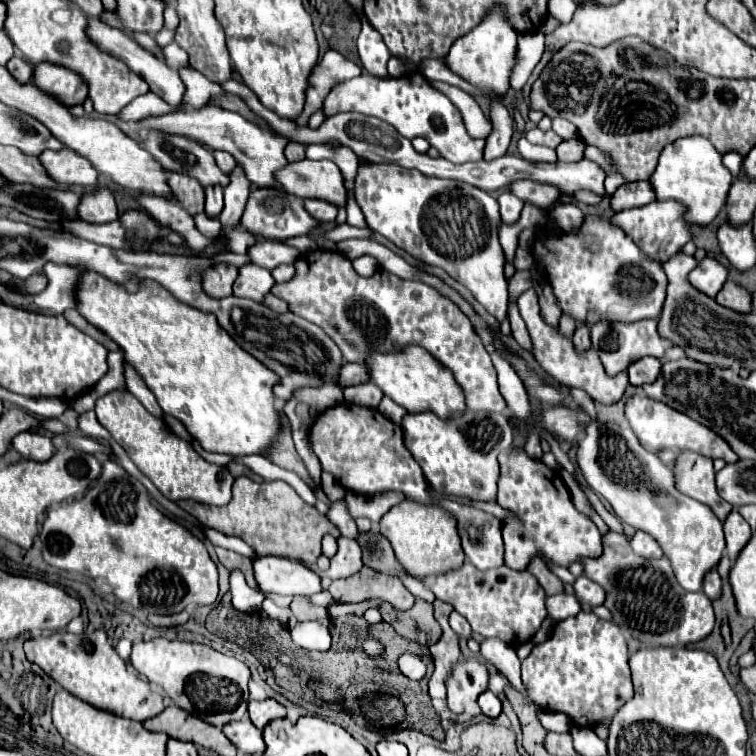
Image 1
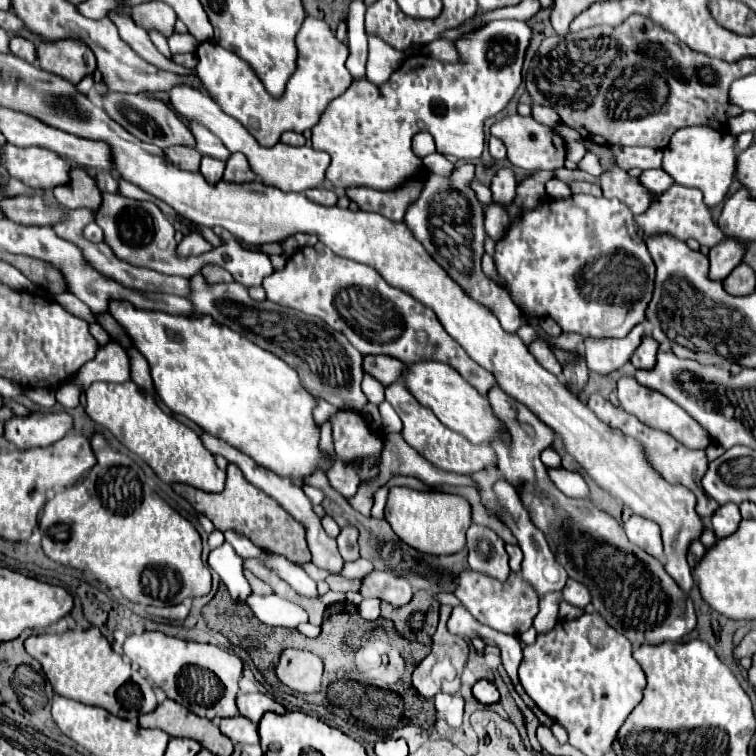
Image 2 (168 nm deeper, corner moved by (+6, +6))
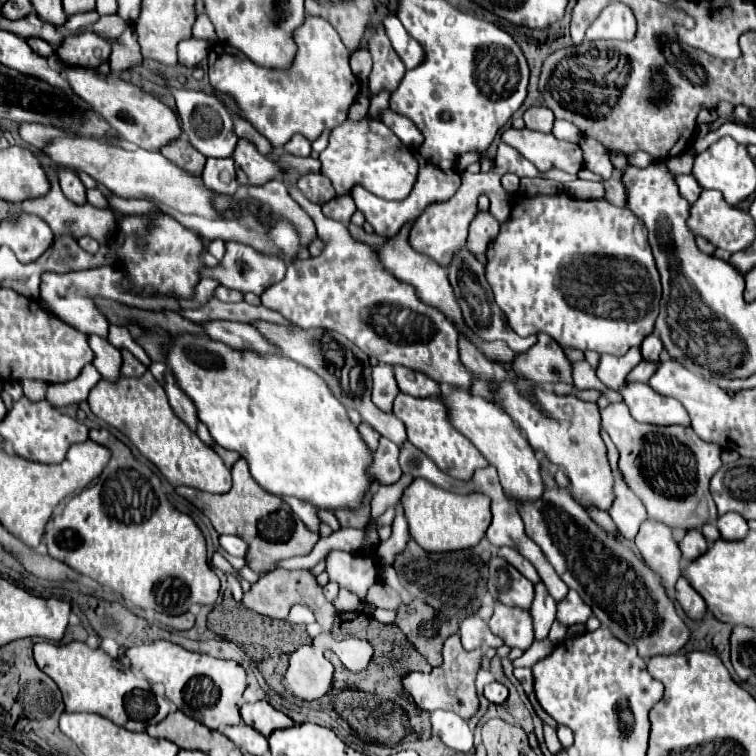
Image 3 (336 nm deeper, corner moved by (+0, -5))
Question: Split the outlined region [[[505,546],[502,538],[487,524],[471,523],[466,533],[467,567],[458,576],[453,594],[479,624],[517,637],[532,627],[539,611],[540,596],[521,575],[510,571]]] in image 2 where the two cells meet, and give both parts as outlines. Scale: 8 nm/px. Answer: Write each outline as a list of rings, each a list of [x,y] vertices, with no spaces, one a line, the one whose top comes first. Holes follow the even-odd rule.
[[[471,523],[466,533],[467,566],[504,581],[510,576],[509,558],[501,537],[491,528]]]
[[[467,566],[458,576],[458,584],[453,594],[479,624],[516,637],[532,627],[533,619],[539,611],[539,594],[531,584],[525,583],[521,575],[513,571],[510,571],[506,580],[499,581]]]

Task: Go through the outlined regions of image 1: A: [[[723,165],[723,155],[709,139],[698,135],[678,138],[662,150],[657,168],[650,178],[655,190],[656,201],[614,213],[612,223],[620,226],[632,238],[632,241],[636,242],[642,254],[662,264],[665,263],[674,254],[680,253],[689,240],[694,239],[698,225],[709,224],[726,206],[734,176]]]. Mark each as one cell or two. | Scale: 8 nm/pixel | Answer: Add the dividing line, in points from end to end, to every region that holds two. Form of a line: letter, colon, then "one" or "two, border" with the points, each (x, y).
A: two, border (656, 200), (673, 199), (680, 202), (687, 209), (685, 216), (696, 226)

